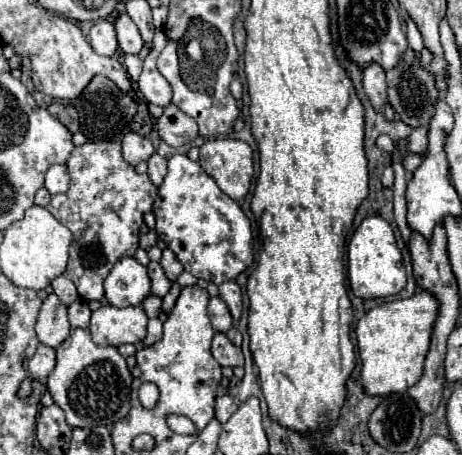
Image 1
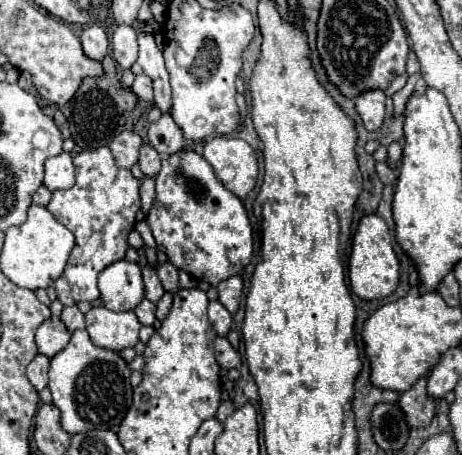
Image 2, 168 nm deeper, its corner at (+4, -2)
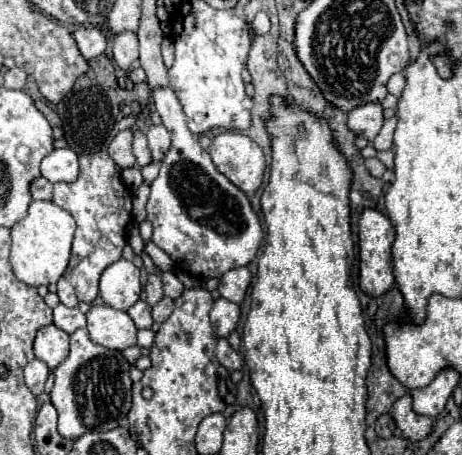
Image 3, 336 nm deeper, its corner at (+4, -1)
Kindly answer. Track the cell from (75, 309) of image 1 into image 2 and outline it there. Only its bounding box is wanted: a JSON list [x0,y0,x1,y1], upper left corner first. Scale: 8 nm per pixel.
[60,305,86,333]

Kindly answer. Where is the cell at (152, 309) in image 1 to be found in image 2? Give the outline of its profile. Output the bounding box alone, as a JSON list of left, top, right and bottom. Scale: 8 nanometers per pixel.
[134,299,156,325]

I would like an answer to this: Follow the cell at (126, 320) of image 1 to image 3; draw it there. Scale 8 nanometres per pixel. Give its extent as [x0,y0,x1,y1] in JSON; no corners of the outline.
[86,304,136,350]

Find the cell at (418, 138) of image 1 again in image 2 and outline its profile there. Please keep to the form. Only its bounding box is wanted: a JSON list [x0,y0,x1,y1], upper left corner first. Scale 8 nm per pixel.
[388,141,402,169]

